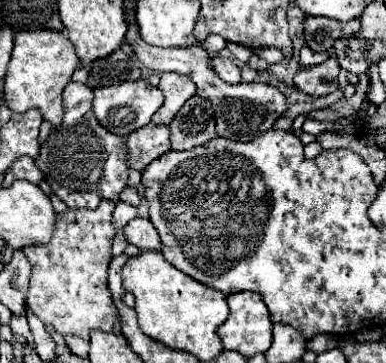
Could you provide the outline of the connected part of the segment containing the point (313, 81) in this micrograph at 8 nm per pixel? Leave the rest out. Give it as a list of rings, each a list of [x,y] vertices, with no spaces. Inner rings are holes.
[[[326,60],[316,66],[300,68],[294,76],[294,84],[298,90],[312,94],[312,96],[326,96],[334,90],[338,90],[338,62]]]

